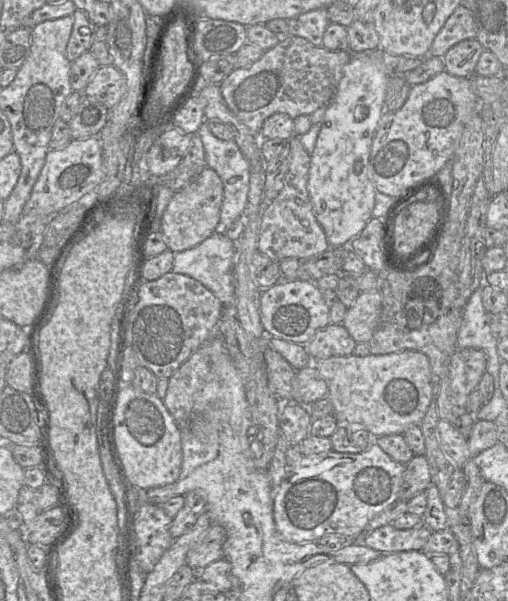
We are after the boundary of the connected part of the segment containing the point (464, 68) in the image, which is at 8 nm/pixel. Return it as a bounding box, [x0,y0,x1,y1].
[442,38,485,77]

